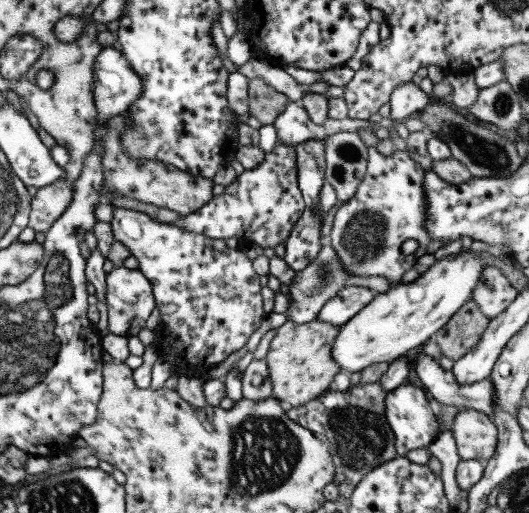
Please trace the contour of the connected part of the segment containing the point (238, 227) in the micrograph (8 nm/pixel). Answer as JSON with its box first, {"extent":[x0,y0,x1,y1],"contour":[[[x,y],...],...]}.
{"extent":[174,140,305,249],"contour":[[[277,140],[274,149],[265,153],[264,160],[258,166],[244,169],[232,184],[225,186],[222,194],[214,195],[195,212],[180,215],[174,225],[182,231],[210,239],[247,239],[262,249],[274,249],[285,244],[305,209],[305,200],[298,187],[296,158],[296,145],[287,146]]]}

